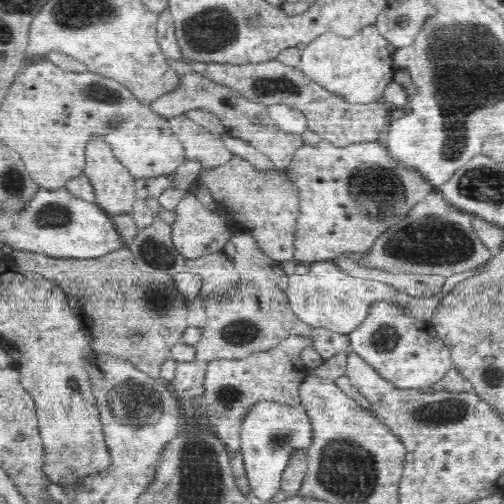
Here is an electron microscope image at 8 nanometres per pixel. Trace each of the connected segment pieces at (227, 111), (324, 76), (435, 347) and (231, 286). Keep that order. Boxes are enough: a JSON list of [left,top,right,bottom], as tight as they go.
[[148,59,304,171],[298,24,397,104],[347,303,453,389],[185,251,240,299]]

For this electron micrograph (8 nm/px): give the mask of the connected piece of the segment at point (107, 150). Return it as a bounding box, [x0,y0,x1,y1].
[83,137,138,217]

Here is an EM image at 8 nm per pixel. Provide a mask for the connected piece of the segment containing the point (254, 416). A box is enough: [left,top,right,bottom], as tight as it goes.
[239,399,314,503]

